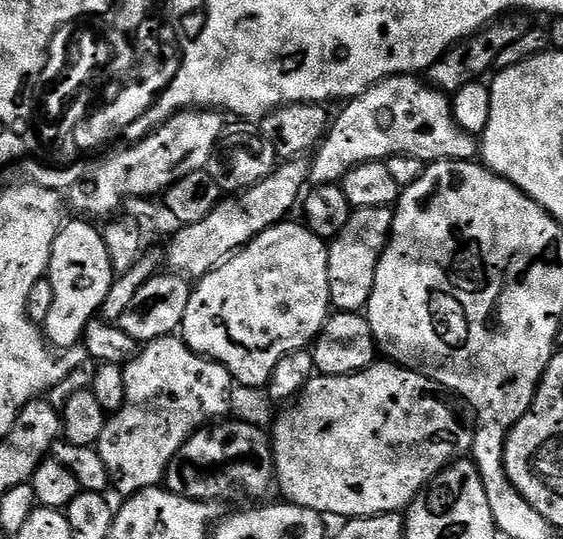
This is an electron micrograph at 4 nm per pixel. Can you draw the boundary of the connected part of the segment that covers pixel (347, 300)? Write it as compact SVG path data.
M392 207L352 209L349 224L341 228L335 238L330 239L327 247L329 260L329 296L332 307L344 314L357 314L366 311L369 296L377 280L377 264L391 238L395 212Z

